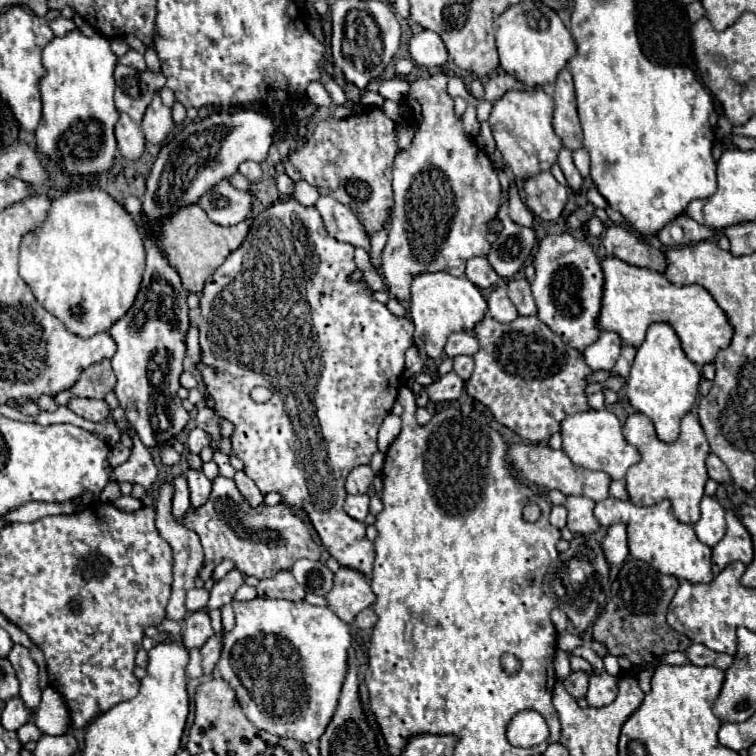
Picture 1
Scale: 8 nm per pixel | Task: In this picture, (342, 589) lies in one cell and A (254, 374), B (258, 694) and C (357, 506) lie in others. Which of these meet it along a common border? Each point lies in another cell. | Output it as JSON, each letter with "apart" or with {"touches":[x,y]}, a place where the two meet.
{"A":{"touches":[357,571]},"B":{"touches":[338,617]},"C":"apart"}

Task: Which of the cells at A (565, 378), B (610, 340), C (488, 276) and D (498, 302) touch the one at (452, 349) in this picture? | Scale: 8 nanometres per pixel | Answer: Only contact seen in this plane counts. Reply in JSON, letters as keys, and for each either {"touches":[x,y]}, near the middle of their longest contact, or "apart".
{"A":{"touches":[477,342]},"B":"apart","C":"apart","D":"apart"}

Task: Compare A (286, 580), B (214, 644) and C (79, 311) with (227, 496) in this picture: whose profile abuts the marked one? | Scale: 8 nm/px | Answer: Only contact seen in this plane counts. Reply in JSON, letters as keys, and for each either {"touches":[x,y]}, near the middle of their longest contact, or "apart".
{"A":{"touches":[275,574]},"B":"apart","C":"apart"}

